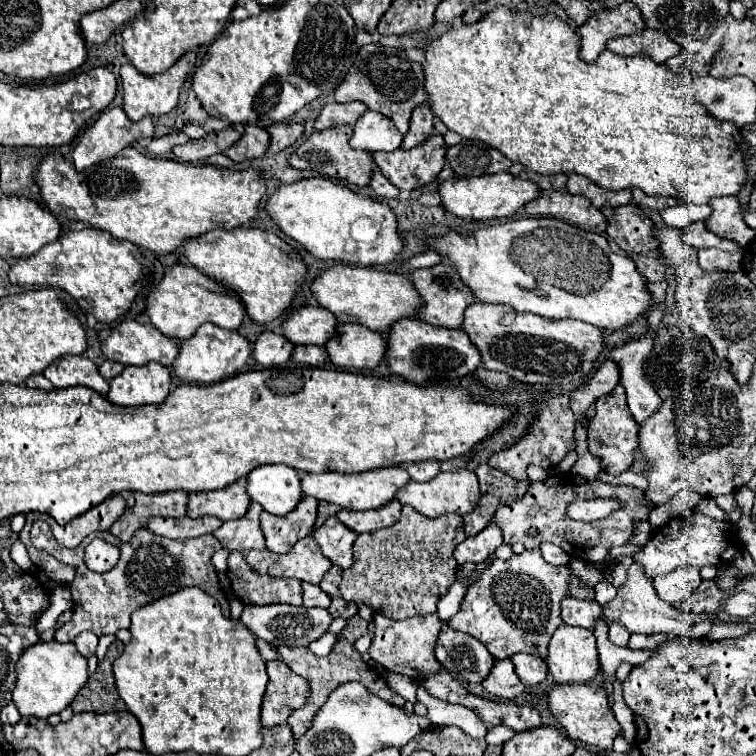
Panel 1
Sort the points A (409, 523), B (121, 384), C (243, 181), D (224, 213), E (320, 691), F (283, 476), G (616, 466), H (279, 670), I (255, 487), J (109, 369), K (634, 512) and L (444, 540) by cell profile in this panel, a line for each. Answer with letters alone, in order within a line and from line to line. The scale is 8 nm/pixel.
A L
B
C D
E
F I
G
H
J
K

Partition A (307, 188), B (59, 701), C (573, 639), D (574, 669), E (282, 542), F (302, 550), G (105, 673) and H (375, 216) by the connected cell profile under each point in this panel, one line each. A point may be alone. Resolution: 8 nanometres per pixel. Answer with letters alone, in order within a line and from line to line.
A H
B
C D
E
F
G

